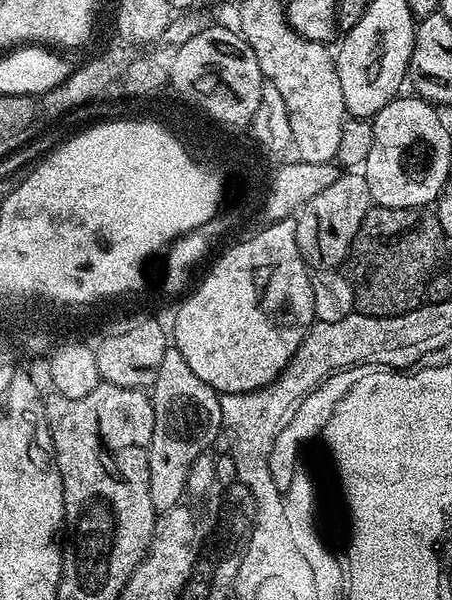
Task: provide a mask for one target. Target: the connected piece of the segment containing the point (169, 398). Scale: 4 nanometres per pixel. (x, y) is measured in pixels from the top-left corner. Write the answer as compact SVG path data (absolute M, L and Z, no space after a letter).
M167 347L160 367L152 374L154 389L154 422L152 439L148 451L148 471L150 472L150 494L155 514L167 513L172 507L183 504L187 496L186 483L196 457L209 450L212 443L223 432L222 398L192 367L180 351Z

